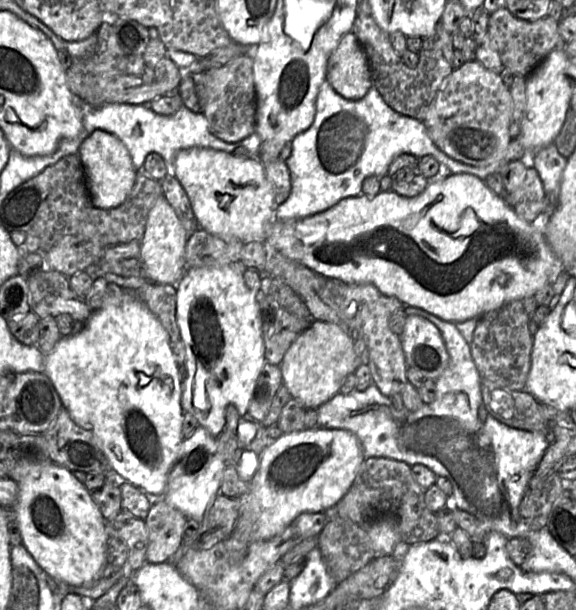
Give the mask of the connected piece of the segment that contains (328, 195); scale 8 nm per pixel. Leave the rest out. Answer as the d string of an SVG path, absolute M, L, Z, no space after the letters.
M324 81L316 98L316 112L312 125L297 134L292 140L292 152L285 161L291 175L291 193L286 201L277 206L277 220L291 221L324 212L335 206L342 199L359 196L362 183L369 176L382 177L388 175L390 163L400 153L409 153L418 159L430 155L440 164L445 165L452 174L470 174L485 180L493 173L501 173L505 165L513 160L527 159L533 153L527 152L518 138L513 138L504 155L495 162L475 167L461 163L442 152L431 139L422 121L402 115L394 111L383 99L374 84L360 100L349 100L337 93L330 82Z

